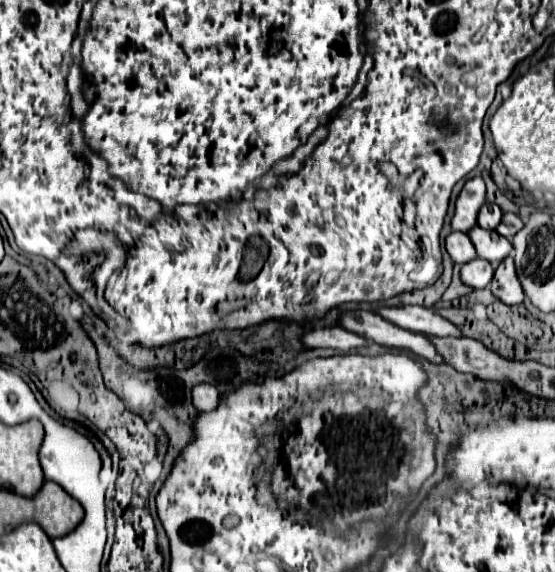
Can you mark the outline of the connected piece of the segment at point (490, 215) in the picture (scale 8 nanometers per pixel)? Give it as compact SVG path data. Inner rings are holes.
M484 203L478 213L478 225L484 229L496 229L502 219L502 211L494 203Z

